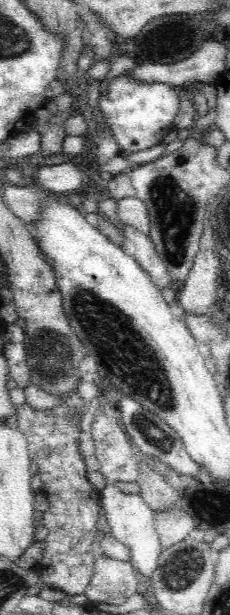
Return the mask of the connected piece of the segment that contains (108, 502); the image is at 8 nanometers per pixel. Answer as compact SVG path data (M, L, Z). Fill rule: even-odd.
M114 484L106 485L99 496L105 510L101 520L103 526L129 550L130 563L134 571L149 578L162 551L162 542L155 527L154 511L140 494L125 494Z

